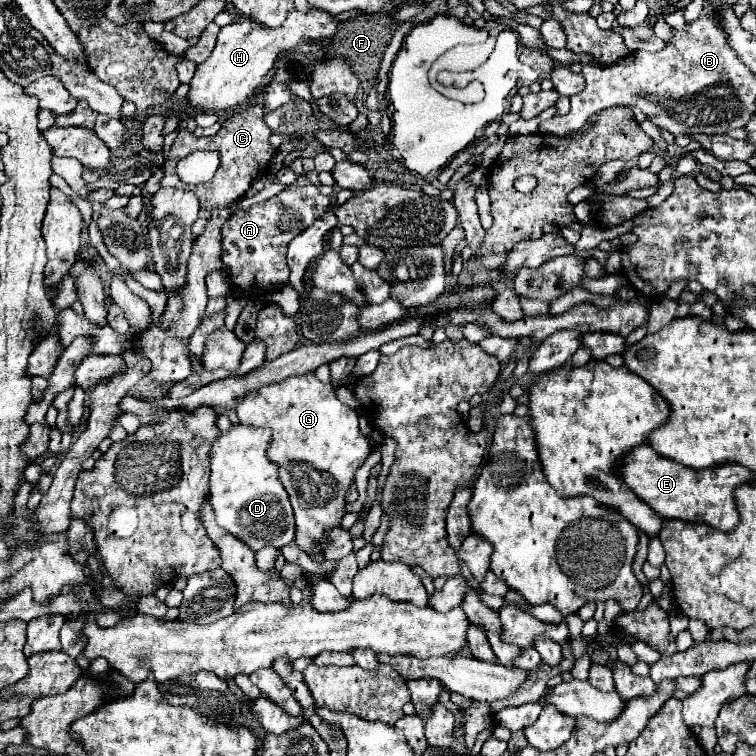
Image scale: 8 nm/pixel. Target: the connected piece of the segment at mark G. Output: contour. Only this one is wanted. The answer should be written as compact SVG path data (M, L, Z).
M313 372L303 376L289 376L281 382L267 384L259 390L249 392L243 402L237 406L239 422L245 426L269 428L273 432L273 440L269 444L269 460L279 464L281 482L289 494L291 506L295 510L295 542L297 546L311 554L313 548L321 548L323 536L331 528L341 528L341 520L347 514L347 492L355 482L355 472L371 454L371 442L357 424L357 412L349 406L341 404L337 396L333 396L333 386L323 384L315 378Z

